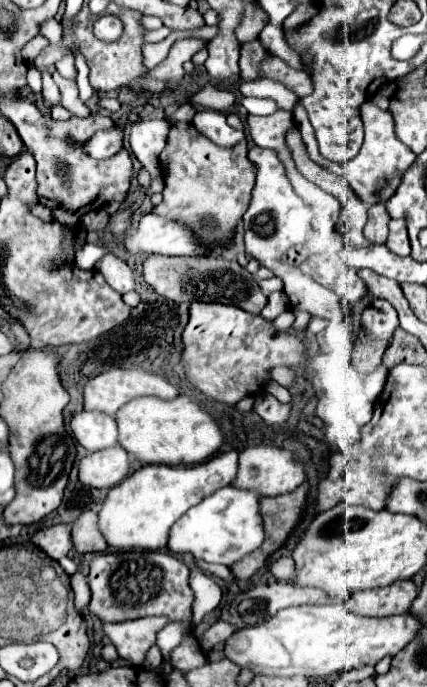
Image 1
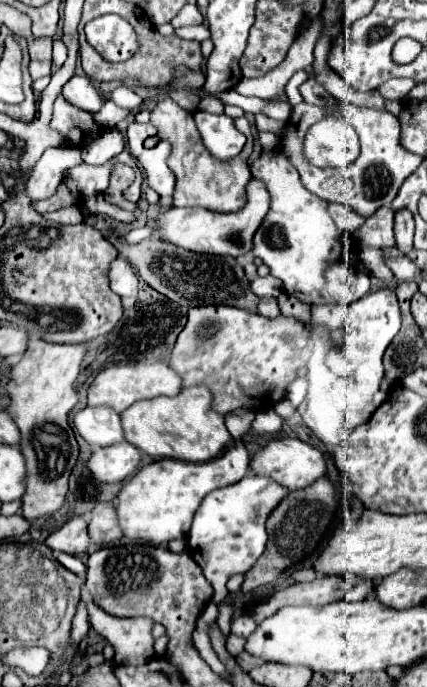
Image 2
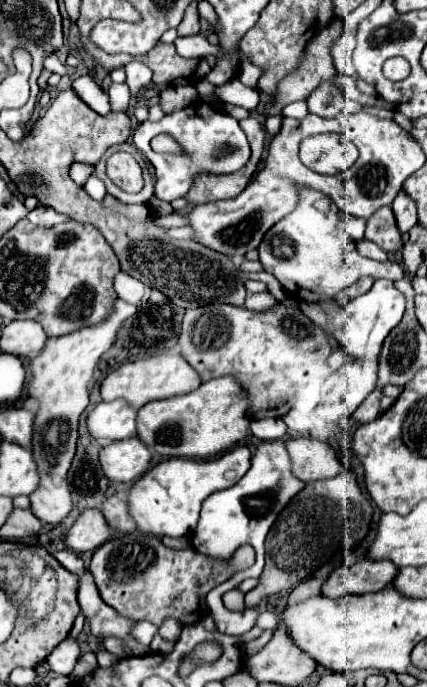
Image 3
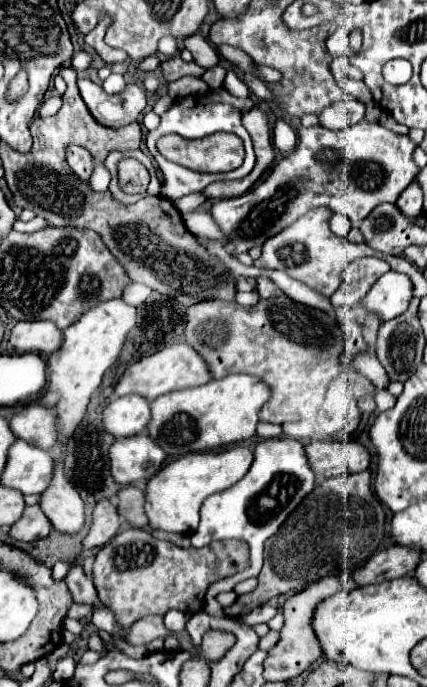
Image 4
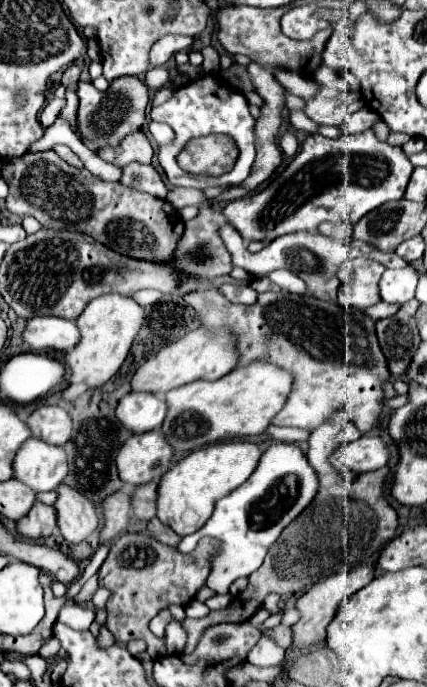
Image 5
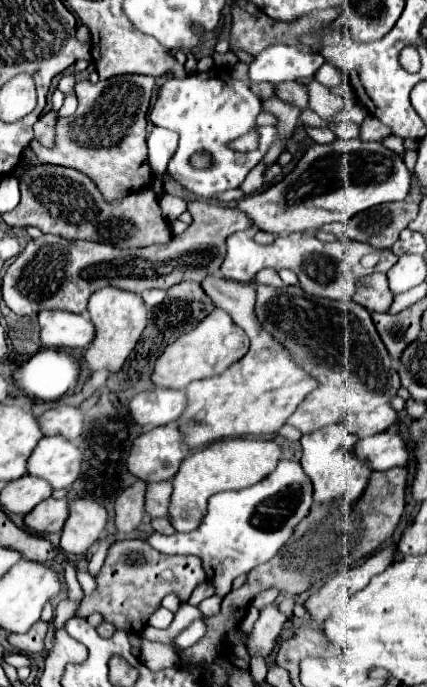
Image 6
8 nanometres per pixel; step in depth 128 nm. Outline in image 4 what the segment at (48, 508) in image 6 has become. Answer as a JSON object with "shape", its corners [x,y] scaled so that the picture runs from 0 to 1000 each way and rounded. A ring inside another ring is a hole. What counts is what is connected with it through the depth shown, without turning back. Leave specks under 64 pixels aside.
{"shape":[[[61,737],[52,754],[28,763],[19,777],[33,786],[80,789],[80,786],[108,783],[117,777],[117,771],[122,771],[122,763],[108,754],[108,748],[94,742],[94,737]]]}

